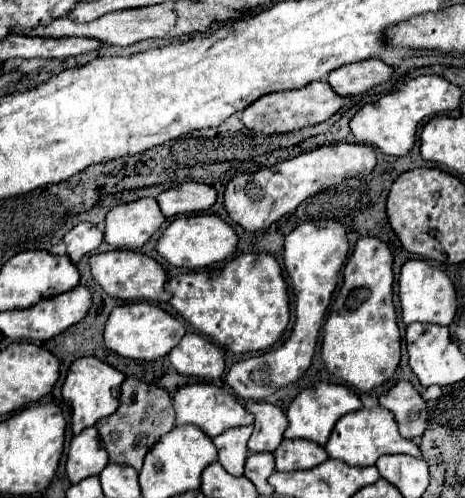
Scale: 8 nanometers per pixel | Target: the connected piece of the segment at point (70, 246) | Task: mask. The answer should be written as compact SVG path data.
M83 222L83 224L77 224L75 228L71 228L65 234L63 242L67 246L67 256L77 264L85 254L89 254L101 246L103 232L97 226Z

